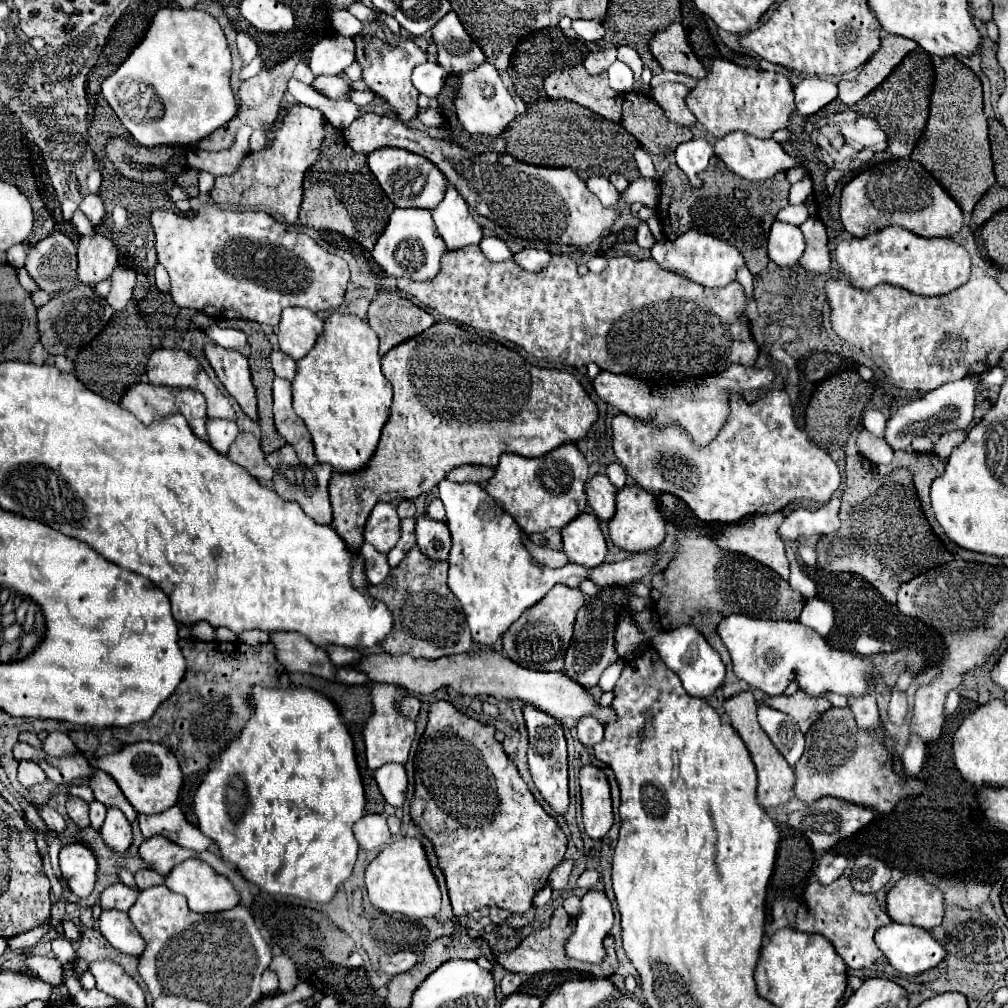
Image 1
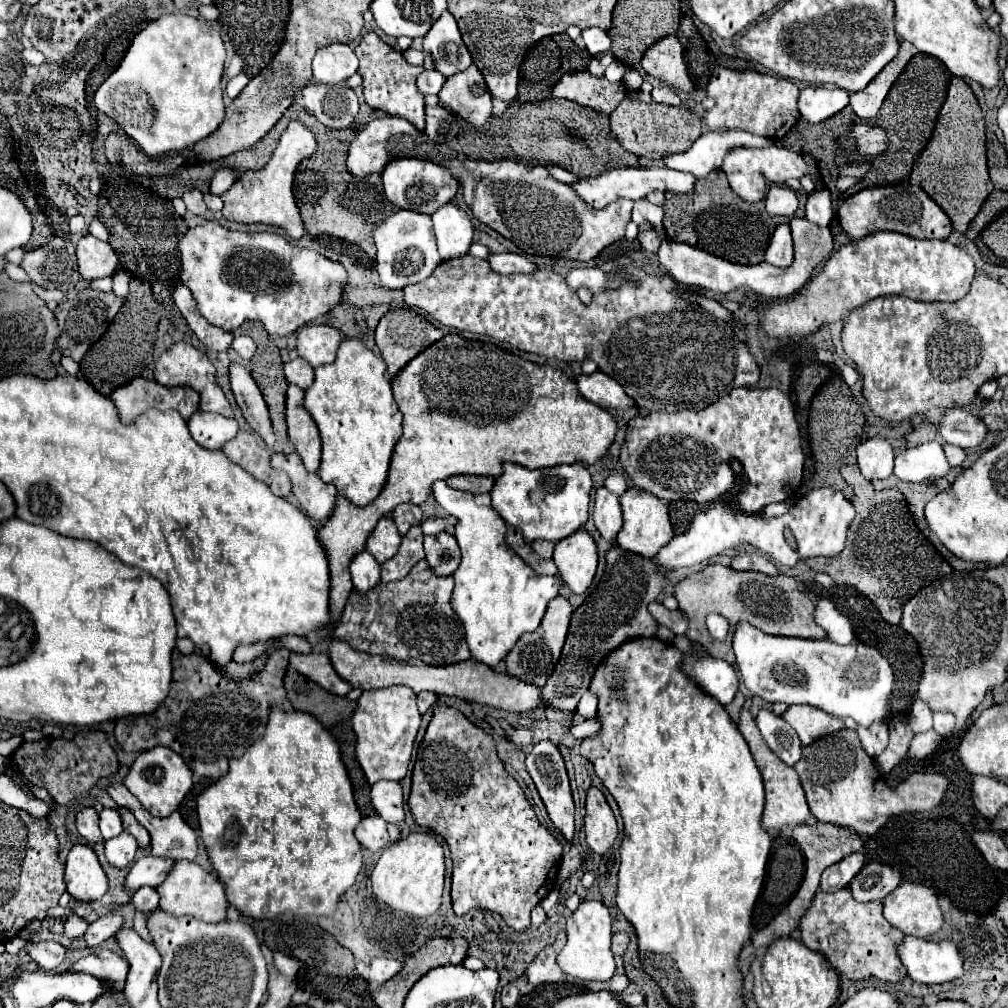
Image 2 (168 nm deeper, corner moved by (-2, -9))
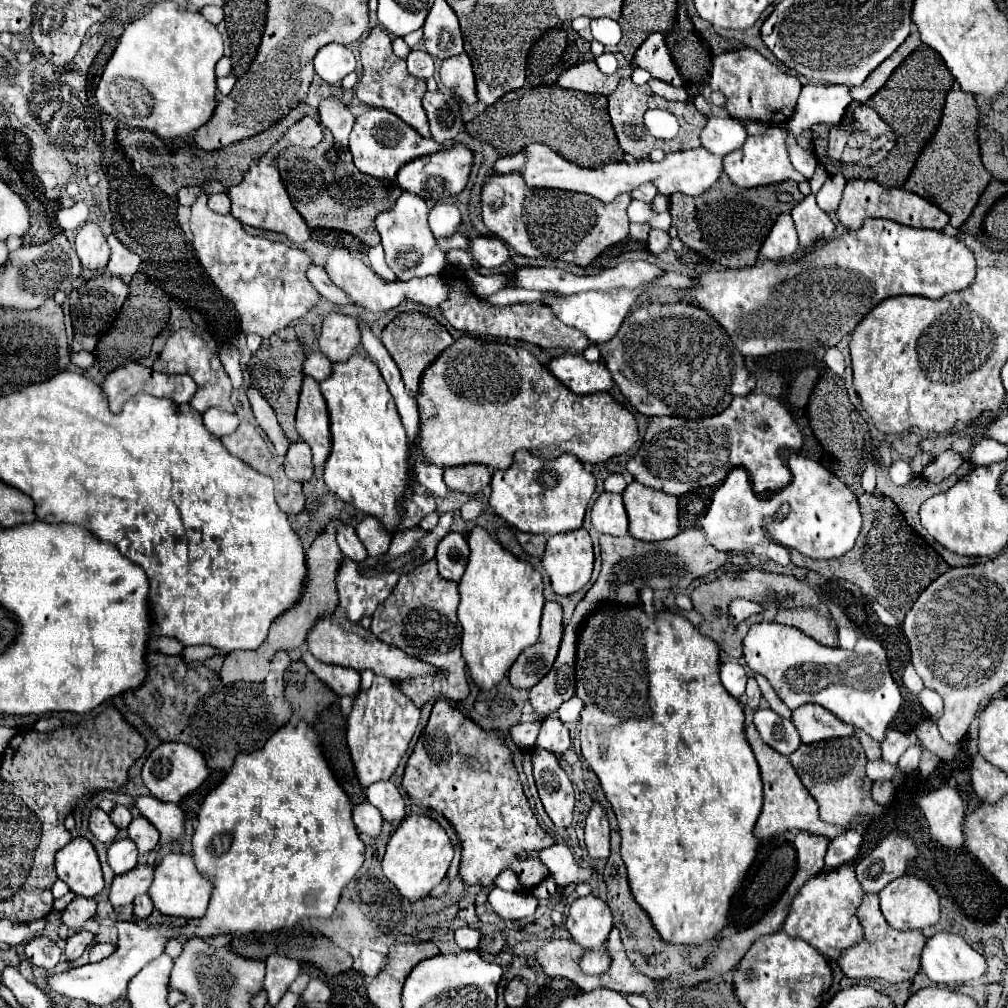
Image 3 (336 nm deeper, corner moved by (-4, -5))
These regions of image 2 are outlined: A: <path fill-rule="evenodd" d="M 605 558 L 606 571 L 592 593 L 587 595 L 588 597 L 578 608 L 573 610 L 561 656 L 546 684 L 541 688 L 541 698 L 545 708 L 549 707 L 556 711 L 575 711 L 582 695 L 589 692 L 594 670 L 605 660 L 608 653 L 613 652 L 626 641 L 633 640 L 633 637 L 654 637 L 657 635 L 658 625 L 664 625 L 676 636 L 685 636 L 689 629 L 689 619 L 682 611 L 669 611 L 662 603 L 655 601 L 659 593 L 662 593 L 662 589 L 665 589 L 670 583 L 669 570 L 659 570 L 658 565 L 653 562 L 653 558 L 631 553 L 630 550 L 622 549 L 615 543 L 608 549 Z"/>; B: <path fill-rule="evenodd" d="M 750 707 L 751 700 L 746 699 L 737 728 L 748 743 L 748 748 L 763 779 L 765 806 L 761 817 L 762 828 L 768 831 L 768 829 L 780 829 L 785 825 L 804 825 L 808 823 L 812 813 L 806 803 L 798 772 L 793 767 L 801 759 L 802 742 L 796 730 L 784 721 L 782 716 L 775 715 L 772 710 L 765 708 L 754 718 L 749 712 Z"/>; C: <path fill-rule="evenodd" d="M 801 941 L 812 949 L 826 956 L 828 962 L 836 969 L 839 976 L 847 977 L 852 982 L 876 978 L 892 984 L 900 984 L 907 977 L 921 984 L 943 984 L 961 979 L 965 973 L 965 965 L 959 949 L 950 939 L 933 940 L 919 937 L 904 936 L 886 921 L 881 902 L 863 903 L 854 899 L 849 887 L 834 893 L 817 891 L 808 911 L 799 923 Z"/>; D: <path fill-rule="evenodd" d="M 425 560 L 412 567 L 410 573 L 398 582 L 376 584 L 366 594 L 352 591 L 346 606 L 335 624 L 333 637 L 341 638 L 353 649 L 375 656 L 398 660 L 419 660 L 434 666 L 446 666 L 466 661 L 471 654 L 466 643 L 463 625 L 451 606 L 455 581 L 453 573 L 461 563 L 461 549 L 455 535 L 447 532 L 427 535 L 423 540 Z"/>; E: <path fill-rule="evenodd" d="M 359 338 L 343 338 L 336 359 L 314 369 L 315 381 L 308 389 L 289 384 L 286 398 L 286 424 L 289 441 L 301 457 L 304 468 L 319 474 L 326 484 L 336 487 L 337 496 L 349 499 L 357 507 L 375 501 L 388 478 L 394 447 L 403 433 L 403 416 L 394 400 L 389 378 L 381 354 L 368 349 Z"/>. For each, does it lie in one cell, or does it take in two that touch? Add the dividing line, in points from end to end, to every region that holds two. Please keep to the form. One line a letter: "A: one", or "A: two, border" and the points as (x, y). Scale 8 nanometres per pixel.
A: two, border (655, 601), (647, 605), (647, 610), (659, 624)
B: two, border (755, 718), (755, 723), (762, 740), (785, 764), (792, 766)
C: two, border (905, 936), (898, 945), (897, 951), (907, 976)
D: two, border (425, 560), (431, 570), (439, 576), (452, 576)
E: two, border (305, 390), (303, 406), (313, 418), (320, 437), (320, 464), (317, 472)

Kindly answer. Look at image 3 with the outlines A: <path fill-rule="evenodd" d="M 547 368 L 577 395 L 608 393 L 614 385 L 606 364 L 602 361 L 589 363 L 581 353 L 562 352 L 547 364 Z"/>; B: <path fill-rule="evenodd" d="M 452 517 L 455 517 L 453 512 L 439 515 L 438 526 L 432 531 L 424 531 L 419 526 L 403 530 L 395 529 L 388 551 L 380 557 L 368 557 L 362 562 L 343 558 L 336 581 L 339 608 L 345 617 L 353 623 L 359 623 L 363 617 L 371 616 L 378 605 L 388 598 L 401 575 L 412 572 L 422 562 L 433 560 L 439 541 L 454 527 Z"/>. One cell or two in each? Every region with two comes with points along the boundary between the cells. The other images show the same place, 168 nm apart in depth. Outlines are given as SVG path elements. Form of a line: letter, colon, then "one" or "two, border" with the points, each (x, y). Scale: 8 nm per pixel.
A: one
B: one

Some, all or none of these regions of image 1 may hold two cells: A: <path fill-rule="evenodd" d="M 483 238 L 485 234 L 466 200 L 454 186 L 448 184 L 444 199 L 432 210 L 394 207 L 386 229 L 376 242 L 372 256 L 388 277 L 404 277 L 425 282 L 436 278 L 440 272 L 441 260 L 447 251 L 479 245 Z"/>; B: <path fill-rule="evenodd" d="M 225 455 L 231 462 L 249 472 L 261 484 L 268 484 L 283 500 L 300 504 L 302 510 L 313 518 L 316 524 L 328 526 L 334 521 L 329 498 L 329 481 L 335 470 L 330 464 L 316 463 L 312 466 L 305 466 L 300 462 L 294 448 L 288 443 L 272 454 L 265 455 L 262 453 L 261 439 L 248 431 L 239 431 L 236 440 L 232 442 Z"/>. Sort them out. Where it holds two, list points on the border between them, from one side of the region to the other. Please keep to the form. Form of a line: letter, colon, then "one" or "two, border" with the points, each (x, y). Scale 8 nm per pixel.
A: two, border (431, 210), (430, 214), (436, 232), (443, 240), (447, 250)
B: two, border (265, 455), (266, 462), (273, 470), (269, 485)

